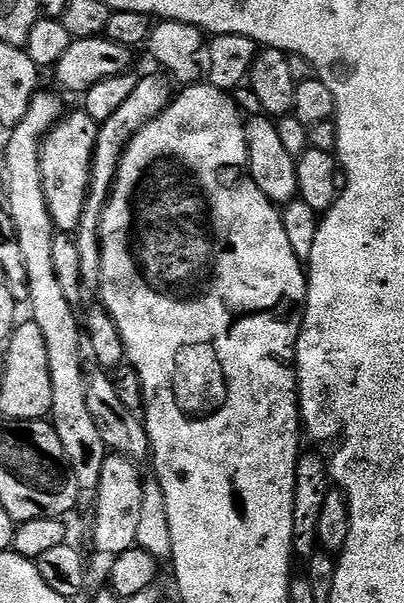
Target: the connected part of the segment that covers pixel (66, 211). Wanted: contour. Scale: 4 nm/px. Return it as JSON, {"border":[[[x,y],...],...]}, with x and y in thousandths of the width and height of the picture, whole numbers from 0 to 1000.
{"border":[[[210,182],[168,184],[136,217],[106,234],[97,247],[97,274],[116,342],[139,380],[176,388],[193,380],[205,350],[215,347],[220,320],[230,312],[230,274],[243,235],[248,201],[233,199]]]}

